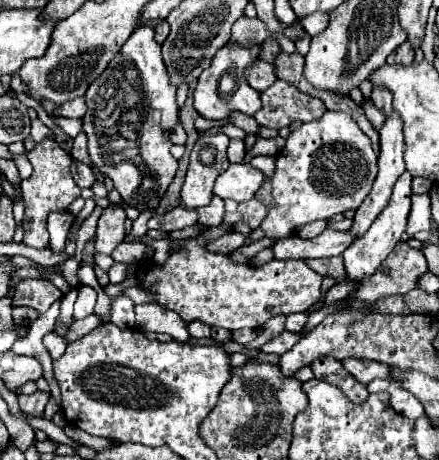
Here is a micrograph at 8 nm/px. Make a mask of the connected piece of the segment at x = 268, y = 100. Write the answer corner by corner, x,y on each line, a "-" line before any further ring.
277,80
277,84
261,92
261,100
263,108
255,114
257,124
277,130
289,126
291,122
317,120
327,110
319,98
299,92
285,80

